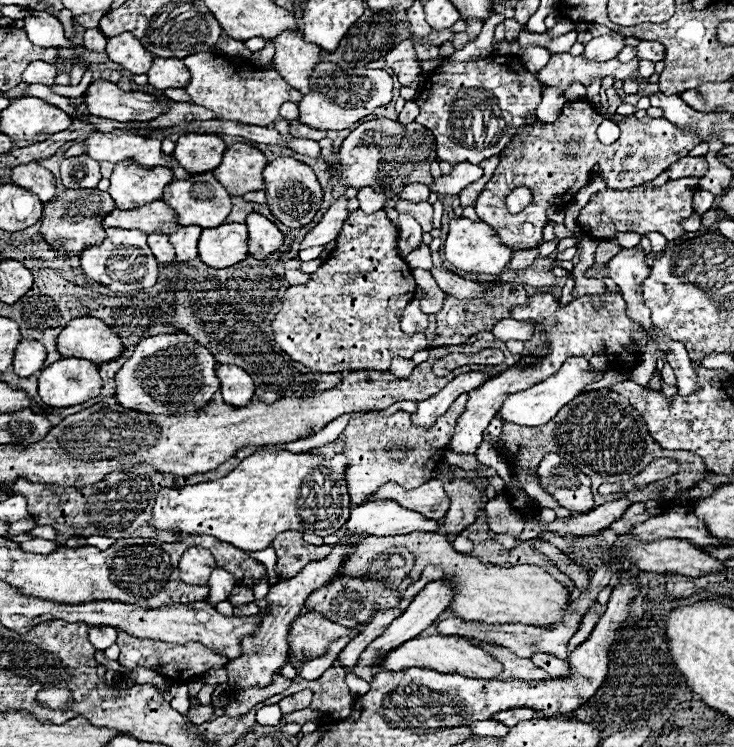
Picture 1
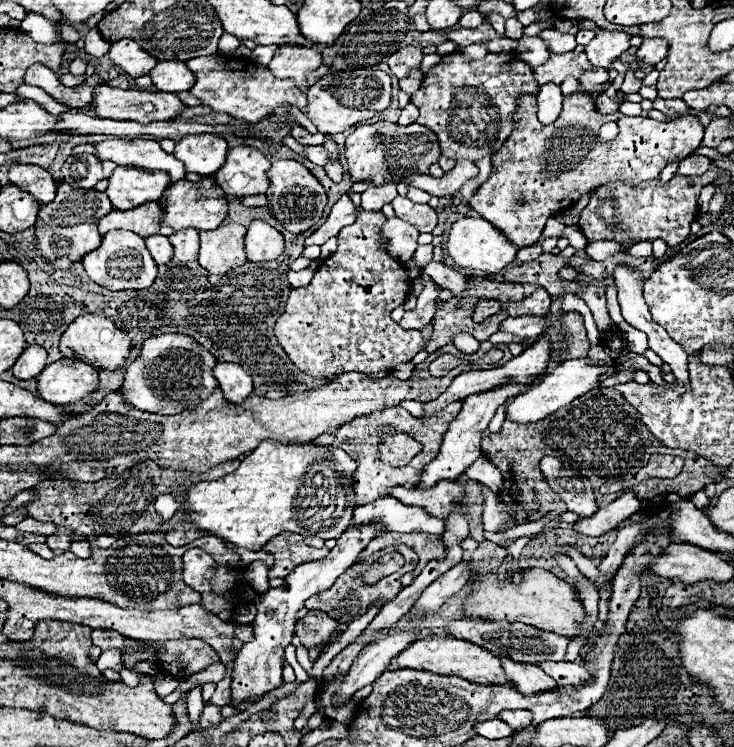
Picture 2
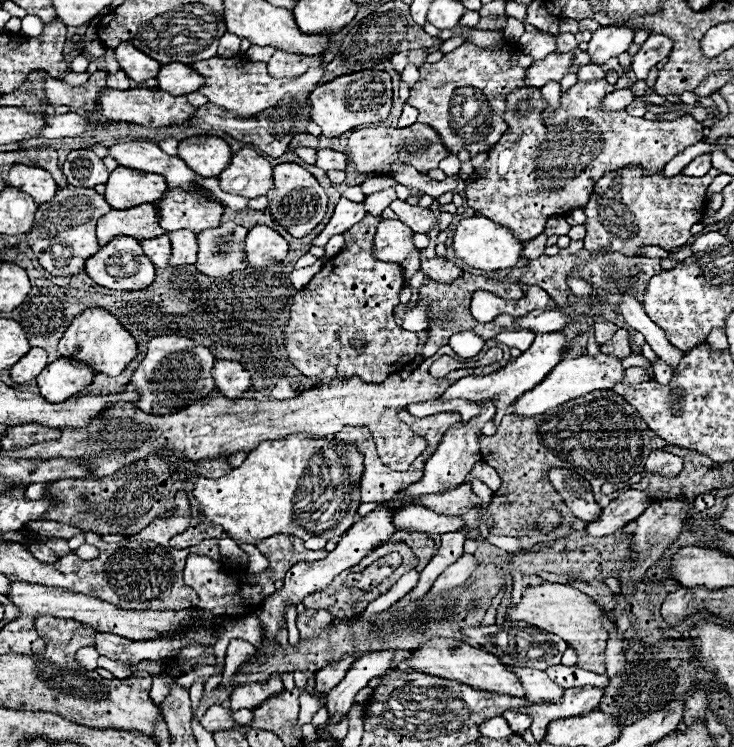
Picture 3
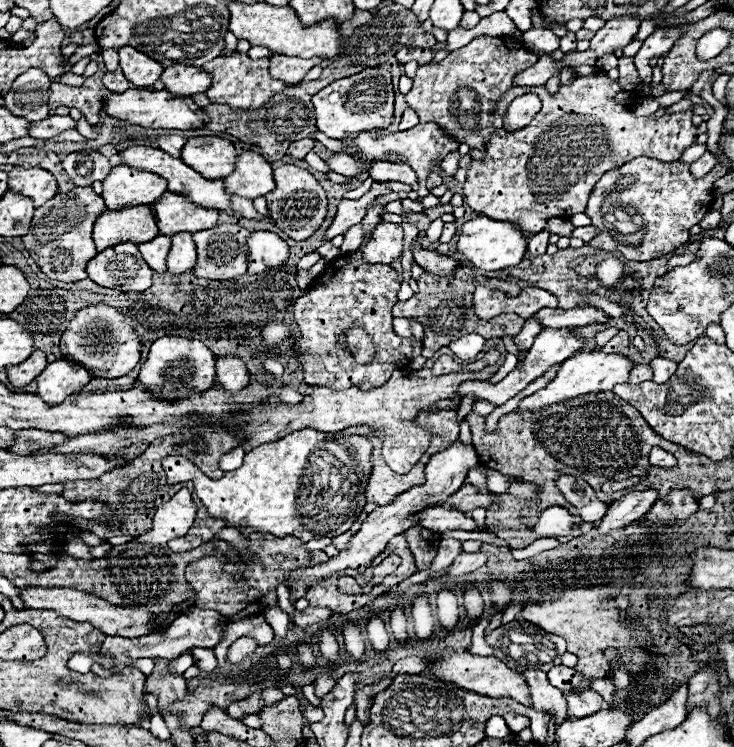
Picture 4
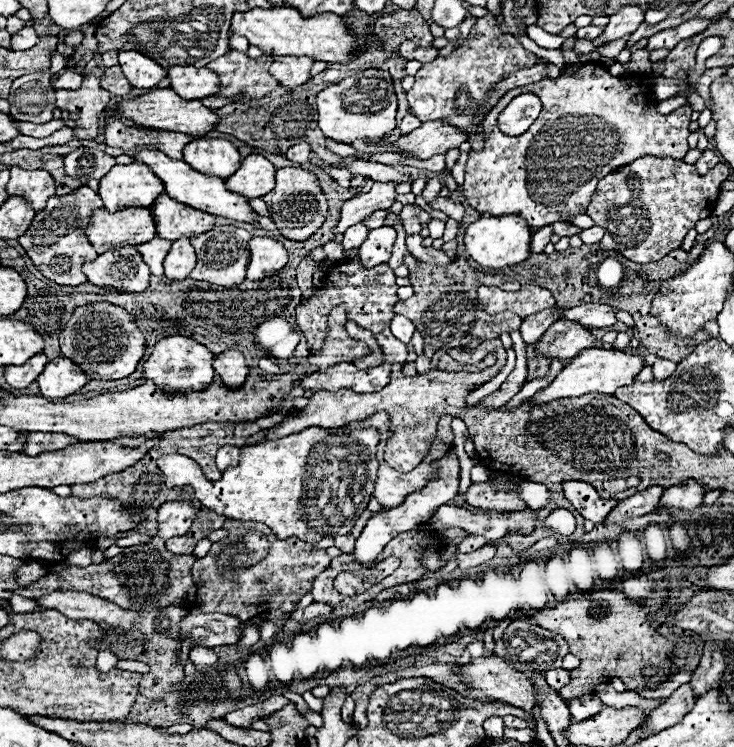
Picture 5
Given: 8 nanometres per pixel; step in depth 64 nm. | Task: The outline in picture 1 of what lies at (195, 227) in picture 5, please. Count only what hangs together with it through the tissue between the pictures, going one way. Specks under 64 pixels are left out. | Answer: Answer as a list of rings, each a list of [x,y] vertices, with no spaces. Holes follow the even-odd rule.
[[[212,172],[196,174],[190,180],[174,180],[164,188],[162,202],[166,202],[176,212],[178,226],[200,226],[200,228],[216,228],[220,226],[232,210],[230,194],[220,186]]]

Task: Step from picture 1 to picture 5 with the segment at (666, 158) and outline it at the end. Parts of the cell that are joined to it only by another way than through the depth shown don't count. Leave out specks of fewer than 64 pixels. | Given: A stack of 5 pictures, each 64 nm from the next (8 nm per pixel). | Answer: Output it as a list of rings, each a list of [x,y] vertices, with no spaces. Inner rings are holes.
[[[572,64],[572,66],[566,66],[556,80],[542,78],[536,84],[510,90],[498,102],[498,106],[492,112],[488,112],[486,118],[482,120],[484,148],[470,150],[470,158],[464,172],[464,184],[462,184],[466,202],[478,212],[488,212],[492,216],[518,214],[534,230],[542,226],[550,226],[554,222],[570,224],[578,214],[584,214],[588,210],[588,204],[596,192],[596,184],[606,174],[622,166],[628,166],[630,162],[642,156],[658,156],[658,158],[664,156],[664,158],[682,160],[686,152],[690,150],[686,138],[690,134],[688,124],[690,124],[692,108],[684,104],[672,114],[660,114],[658,100],[654,98],[652,86],[650,90],[636,90],[632,92],[632,96],[627,96],[630,90],[636,90],[634,74],[612,76],[600,64],[582,64],[582,66]],[[524,92],[536,94],[542,100],[544,108],[528,132],[524,132],[522,136],[504,136],[496,126],[496,118],[512,102],[516,94],[524,94]]]

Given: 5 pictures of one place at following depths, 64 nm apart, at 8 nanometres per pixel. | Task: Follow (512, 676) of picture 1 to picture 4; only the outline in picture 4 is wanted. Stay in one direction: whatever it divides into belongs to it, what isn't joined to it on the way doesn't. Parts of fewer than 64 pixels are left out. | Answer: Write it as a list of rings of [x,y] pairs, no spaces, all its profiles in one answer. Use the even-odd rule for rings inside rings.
[[[526,670],[522,674],[524,674],[524,678],[526,678],[528,686],[530,686],[534,708],[540,710],[540,712],[554,714],[554,718],[550,720],[550,726],[556,728],[562,722],[566,722],[568,720],[566,698],[564,698],[564,694],[558,688],[548,684],[546,672],[542,672],[542,670]]]

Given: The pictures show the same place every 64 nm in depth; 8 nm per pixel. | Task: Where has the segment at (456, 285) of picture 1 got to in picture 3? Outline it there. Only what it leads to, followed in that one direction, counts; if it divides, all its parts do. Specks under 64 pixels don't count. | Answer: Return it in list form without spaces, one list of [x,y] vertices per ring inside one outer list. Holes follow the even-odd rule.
[[[420,258],[420,270],[430,276],[436,282],[444,282],[450,284],[452,280],[456,280],[460,276],[460,268],[456,268],[454,262],[446,260],[446,258]]]

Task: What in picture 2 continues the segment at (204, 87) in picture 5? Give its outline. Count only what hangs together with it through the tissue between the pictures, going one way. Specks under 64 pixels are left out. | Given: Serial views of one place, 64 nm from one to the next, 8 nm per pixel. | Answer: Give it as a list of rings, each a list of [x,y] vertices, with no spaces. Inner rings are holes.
[[[166,60],[166,62],[158,62],[156,68],[150,74],[154,86],[162,92],[186,92],[194,86],[196,78],[194,74],[188,70],[188,66],[180,60]]]

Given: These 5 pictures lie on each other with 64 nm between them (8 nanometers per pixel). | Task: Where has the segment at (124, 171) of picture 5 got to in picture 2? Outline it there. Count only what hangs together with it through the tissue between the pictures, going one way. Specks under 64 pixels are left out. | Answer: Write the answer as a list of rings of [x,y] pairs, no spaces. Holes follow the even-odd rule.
[[[118,166],[108,178],[106,194],[114,208],[130,210],[146,202],[158,202],[170,186],[170,176],[158,170]]]

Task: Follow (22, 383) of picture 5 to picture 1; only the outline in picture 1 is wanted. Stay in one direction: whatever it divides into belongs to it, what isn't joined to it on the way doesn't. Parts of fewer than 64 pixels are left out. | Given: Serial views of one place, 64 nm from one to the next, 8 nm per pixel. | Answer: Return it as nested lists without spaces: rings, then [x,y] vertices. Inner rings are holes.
[[[22,340],[14,352],[14,374],[28,378],[42,370],[46,360],[46,348],[36,340]]]

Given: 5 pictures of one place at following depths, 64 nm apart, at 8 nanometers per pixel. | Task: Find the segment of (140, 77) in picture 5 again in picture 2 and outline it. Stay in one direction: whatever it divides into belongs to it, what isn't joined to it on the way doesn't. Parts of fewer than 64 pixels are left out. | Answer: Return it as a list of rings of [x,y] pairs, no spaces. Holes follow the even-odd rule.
[[[122,38],[120,42],[110,46],[108,52],[110,60],[120,66],[128,76],[132,78],[140,78],[140,76],[148,76],[154,66],[158,64],[156,58],[152,58],[150,54],[146,54],[134,40],[130,38]]]

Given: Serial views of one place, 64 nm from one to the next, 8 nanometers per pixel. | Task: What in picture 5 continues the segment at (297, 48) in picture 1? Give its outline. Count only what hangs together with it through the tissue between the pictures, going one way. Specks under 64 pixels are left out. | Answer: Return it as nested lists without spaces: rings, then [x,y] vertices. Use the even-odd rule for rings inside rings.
[[[276,56],[270,66],[270,74],[280,82],[284,90],[290,92],[312,78],[310,76],[312,64],[314,60],[308,56]]]

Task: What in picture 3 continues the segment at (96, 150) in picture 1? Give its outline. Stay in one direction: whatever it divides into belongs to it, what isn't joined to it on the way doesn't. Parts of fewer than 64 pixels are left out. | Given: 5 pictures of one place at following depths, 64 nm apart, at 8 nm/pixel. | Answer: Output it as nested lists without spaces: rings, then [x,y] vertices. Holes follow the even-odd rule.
[[[122,142],[122,144],[110,146],[110,156],[116,158],[120,166],[166,176],[170,190],[182,188],[182,190],[188,190],[194,194],[208,194],[208,196],[216,198],[210,188],[198,184],[194,170],[190,170],[178,156],[170,156],[164,150],[160,150],[158,144]]]

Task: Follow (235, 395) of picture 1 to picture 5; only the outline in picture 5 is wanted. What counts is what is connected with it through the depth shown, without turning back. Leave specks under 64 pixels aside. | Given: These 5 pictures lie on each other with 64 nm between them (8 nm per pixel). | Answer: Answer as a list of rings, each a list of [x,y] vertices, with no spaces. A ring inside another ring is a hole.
[[[226,350],[224,354],[218,354],[212,360],[212,366],[220,374],[222,382],[226,382],[226,386],[242,386],[242,382],[248,376],[248,370],[250,370],[246,366],[242,352],[238,352],[238,350]]]

